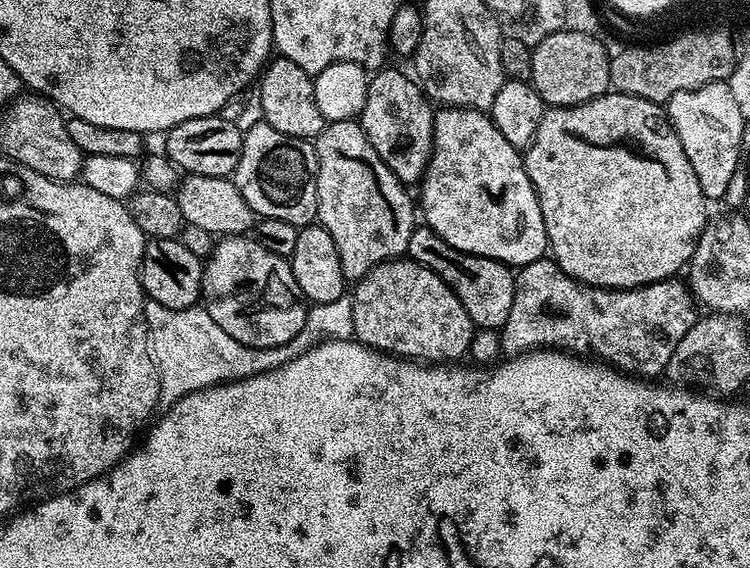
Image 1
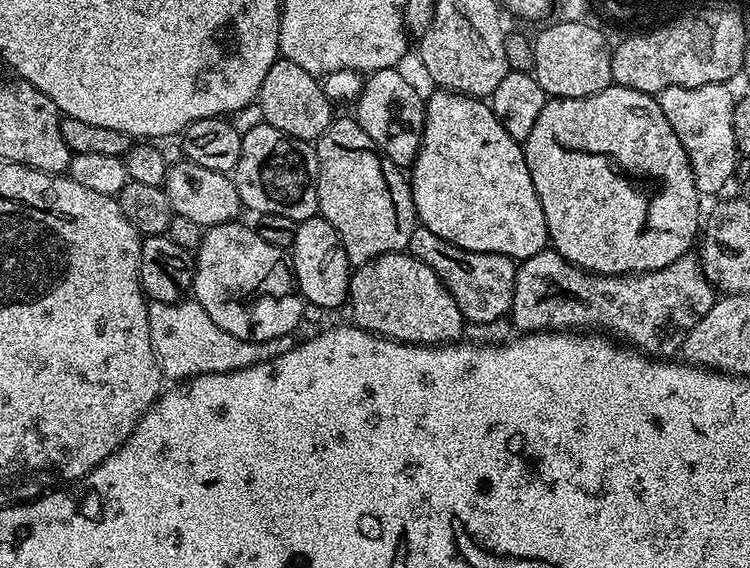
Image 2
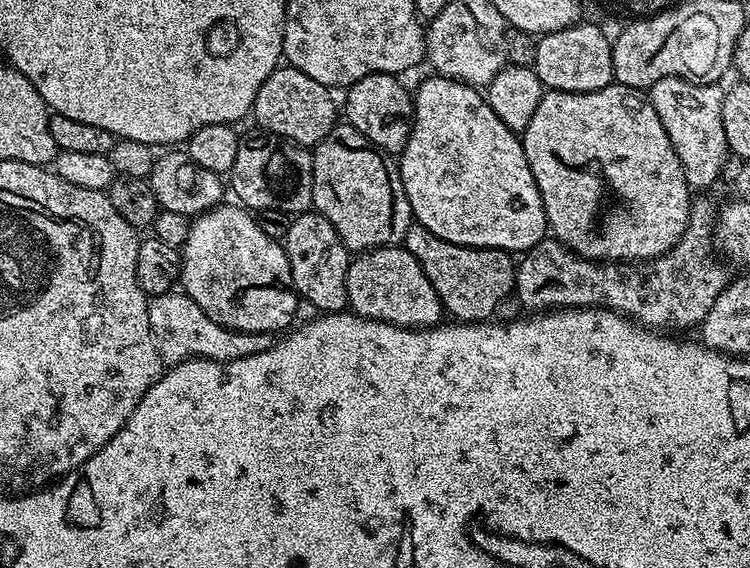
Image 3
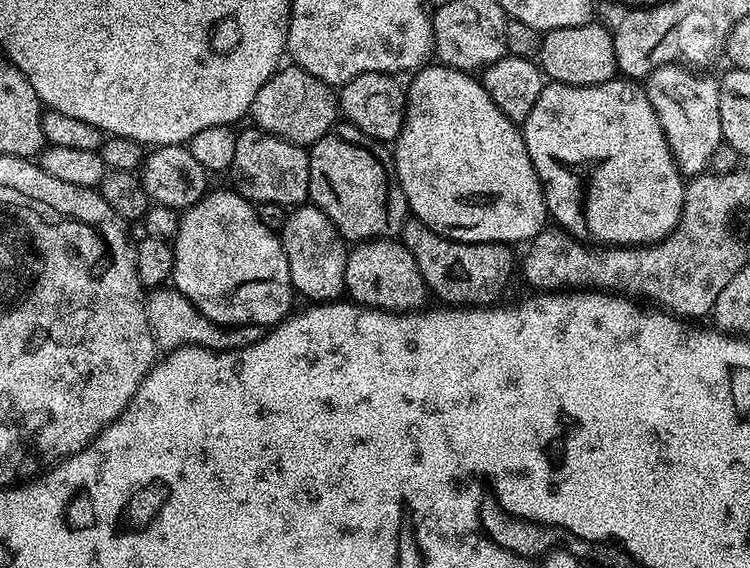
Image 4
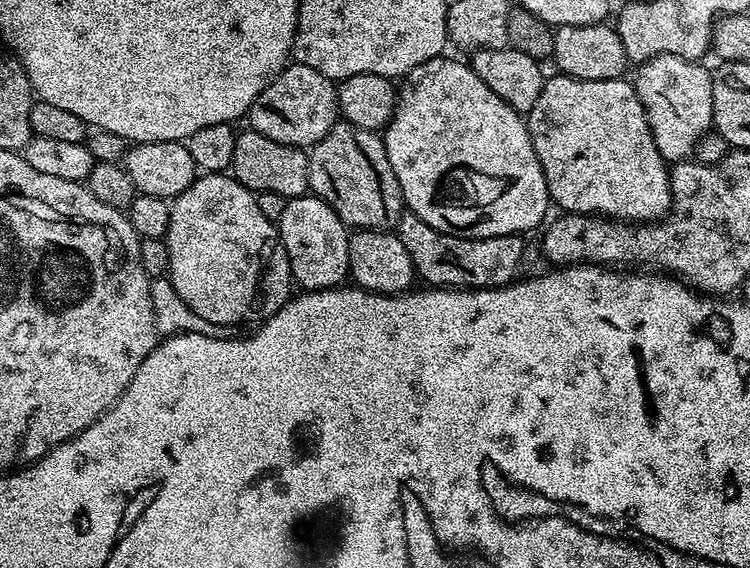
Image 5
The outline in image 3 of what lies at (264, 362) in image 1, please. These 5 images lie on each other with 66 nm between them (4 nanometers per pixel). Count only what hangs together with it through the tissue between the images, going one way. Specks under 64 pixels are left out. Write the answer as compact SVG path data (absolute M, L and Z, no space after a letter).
M171 290L151 297L151 315L155 334L159 336L160 348L163 348L173 364L180 364L189 358L237 360L258 354L272 347L274 343L273 333L270 332L234 332L216 324L180 290Z

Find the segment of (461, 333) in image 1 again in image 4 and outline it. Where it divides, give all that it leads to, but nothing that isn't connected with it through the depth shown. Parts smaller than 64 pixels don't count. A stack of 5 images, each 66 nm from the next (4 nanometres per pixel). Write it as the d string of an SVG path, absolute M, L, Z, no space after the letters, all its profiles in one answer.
M396 238L362 240L348 248L344 291L355 303L366 308L381 308L383 312L419 309L426 297L424 279L418 270L418 262L414 262L414 254Z

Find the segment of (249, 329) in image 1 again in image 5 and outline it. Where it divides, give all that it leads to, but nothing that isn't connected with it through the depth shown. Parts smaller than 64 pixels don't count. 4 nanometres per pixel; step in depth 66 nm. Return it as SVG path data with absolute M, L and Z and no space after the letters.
M222 172L197 175L189 188L171 201L169 212L166 276L174 290L178 290L178 298L194 314L206 318L206 322L229 326L248 324L251 320L263 322L293 295L292 271L280 241L279 227L258 210L256 193L238 183L235 176Z

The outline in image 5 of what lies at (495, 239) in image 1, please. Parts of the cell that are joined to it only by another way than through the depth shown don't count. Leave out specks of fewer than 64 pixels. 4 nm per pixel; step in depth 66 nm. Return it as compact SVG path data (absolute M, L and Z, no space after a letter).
M441 54L414 66L414 70L404 73L396 93L396 109L388 127L383 129L382 139L386 146L386 158L390 158L394 178L398 178L398 186L400 193L404 195L407 211L422 218L422 222L434 226L434 230L462 238L494 238L528 234L531 228L539 229L545 223L544 215L547 214L548 208L550 209L550 197L546 178L542 174L542 166L538 162L538 154L534 154L534 146L528 133L525 117L513 110L506 102L502 102L502 98L498 98L498 94L494 94L494 90L490 90L490 86L486 86L486 82L482 82L478 74L474 74L471 63L464 61L463 64L460 60L451 60L448 54Z

